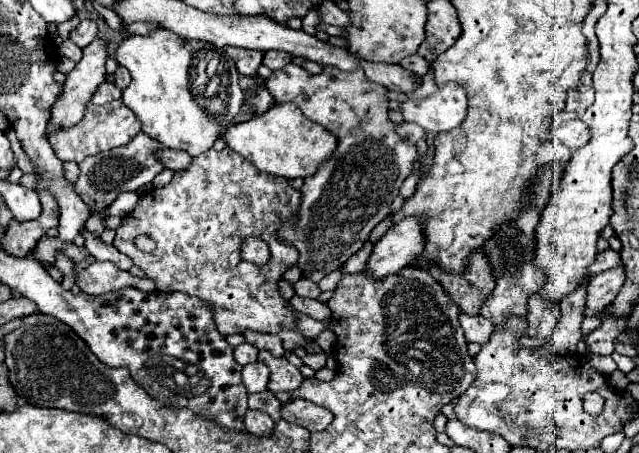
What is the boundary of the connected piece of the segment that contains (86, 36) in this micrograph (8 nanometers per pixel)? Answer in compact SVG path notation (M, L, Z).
M83 19L71 33L71 41L77 43L79 47L87 47L95 37L97 37L97 23L91 19Z

